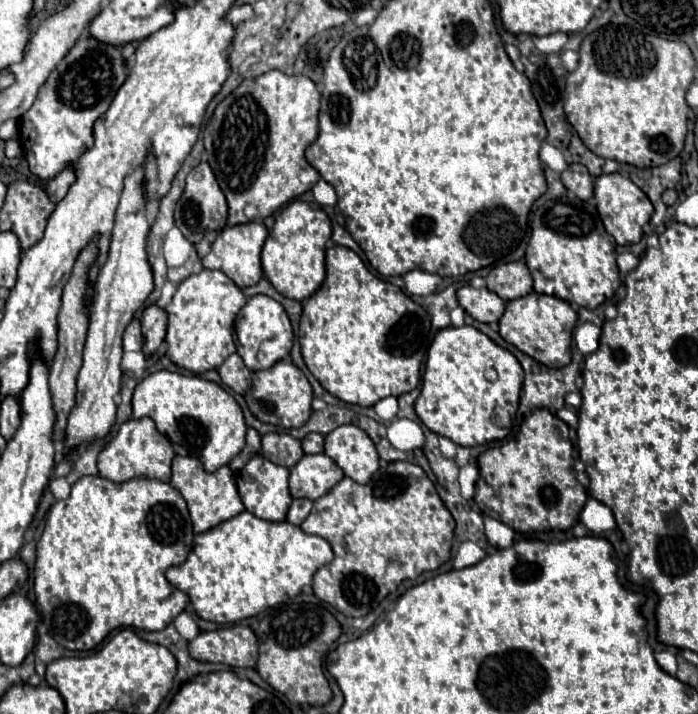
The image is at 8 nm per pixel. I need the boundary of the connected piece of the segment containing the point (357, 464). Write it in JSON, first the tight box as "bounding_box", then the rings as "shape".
{"bounding_box":[324,426,378,484],"shape":[[[338,426],[326,436],[324,454],[328,454],[348,478],[358,484],[366,484],[378,470],[378,452],[370,436],[354,426]]]}

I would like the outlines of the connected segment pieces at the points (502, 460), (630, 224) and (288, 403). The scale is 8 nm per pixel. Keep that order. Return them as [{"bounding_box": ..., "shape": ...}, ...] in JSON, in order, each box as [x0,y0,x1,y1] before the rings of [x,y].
[{"bounding_box":[474,408,588,534],"shape":[[[546,408],[534,410],[520,426],[518,436],[502,446],[488,448],[478,458],[480,478],[474,502],[482,514],[502,520],[520,534],[536,530],[568,530],[588,500],[584,486],[576,480],[568,424]]]},{"bounding_box":[594,174,654,244],"shape":[[[602,174],[596,178],[596,188],[594,188],[594,198],[598,202],[598,214],[602,216],[602,222],[606,230],[614,236],[616,244],[636,244],[642,238],[642,228],[650,220],[654,206],[648,200],[648,196],[624,174]]]},{"bounding_box":[244,360,314,428],"shape":[[[280,360],[268,370],[254,372],[252,388],[246,392],[244,398],[246,398],[250,412],[260,422],[282,426],[282,428],[298,428],[298,426],[304,426],[312,414],[314,394],[312,394],[312,386],[308,378],[304,376],[304,372],[290,360]]]}]

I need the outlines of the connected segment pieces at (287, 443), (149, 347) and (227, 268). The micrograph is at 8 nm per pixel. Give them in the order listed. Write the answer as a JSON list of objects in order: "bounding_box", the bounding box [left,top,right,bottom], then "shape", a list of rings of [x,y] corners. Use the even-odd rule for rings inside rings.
[{"bounding_box":[262,434,304,468],"shape":[[[266,434],[262,436],[262,456],[266,456],[274,464],[282,464],[286,468],[294,468],[296,462],[304,456],[300,440],[290,434]]]},{"bounding_box":[142,304,166,354],"shape":[[[152,304],[144,310],[142,316],[142,334],[144,334],[144,352],[152,354],[158,350],[158,346],[162,344],[164,336],[166,336],[166,310]]]},{"bounding_box":[202,220,268,288],"shape":[[[252,220],[246,224],[236,224],[236,226],[228,226],[224,228],[214,244],[212,250],[202,258],[204,268],[212,268],[212,270],[222,270],[228,278],[232,278],[240,288],[246,286],[254,286],[258,284],[258,280],[262,278],[262,264],[260,264],[260,252],[264,246],[264,240],[268,238],[268,228],[264,226],[264,222],[260,220]]]}]

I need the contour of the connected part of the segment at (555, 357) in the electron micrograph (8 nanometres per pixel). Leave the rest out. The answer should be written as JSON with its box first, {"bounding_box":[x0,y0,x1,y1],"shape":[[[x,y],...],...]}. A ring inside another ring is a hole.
{"bounding_box":[500,292,578,368],"shape":[[[530,292],[524,298],[516,298],[506,304],[506,312],[500,318],[500,336],[534,360],[550,368],[564,368],[570,364],[570,342],[576,322],[578,314],[566,300]]]}

